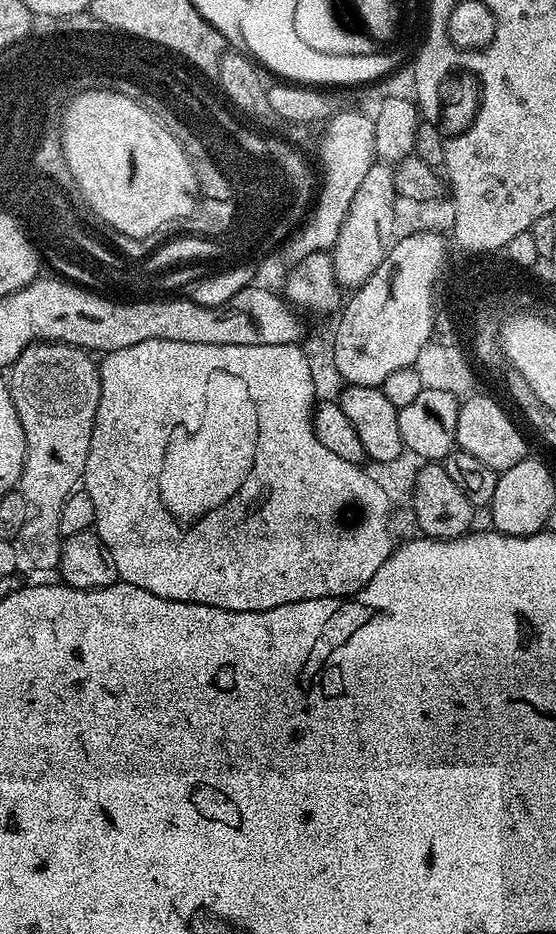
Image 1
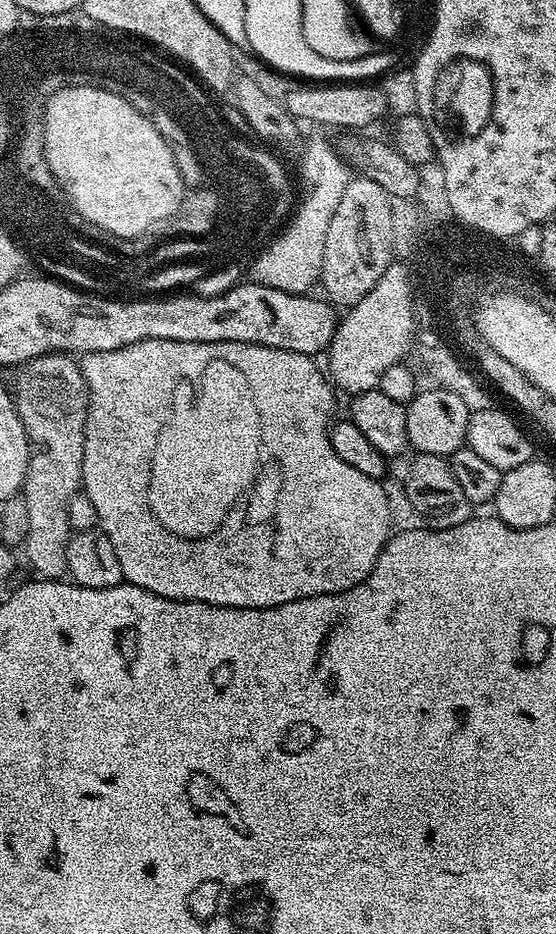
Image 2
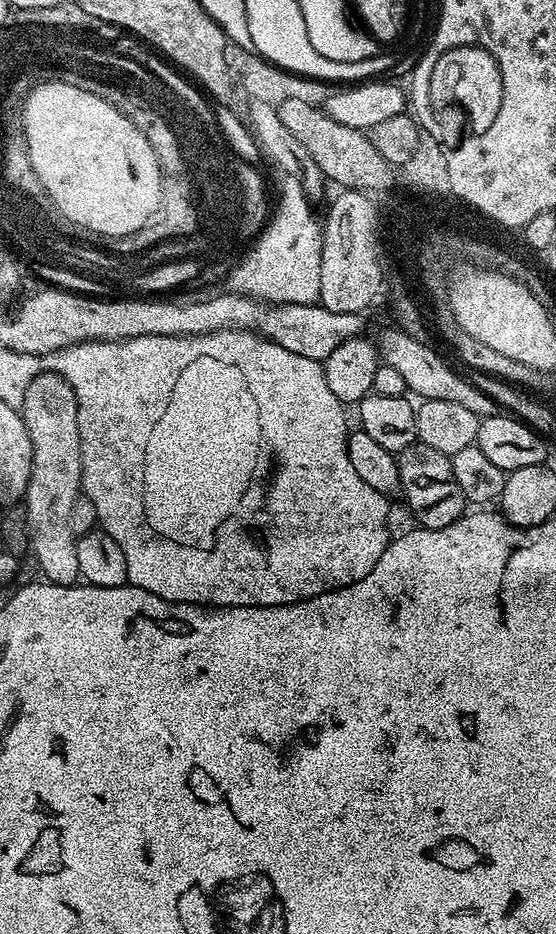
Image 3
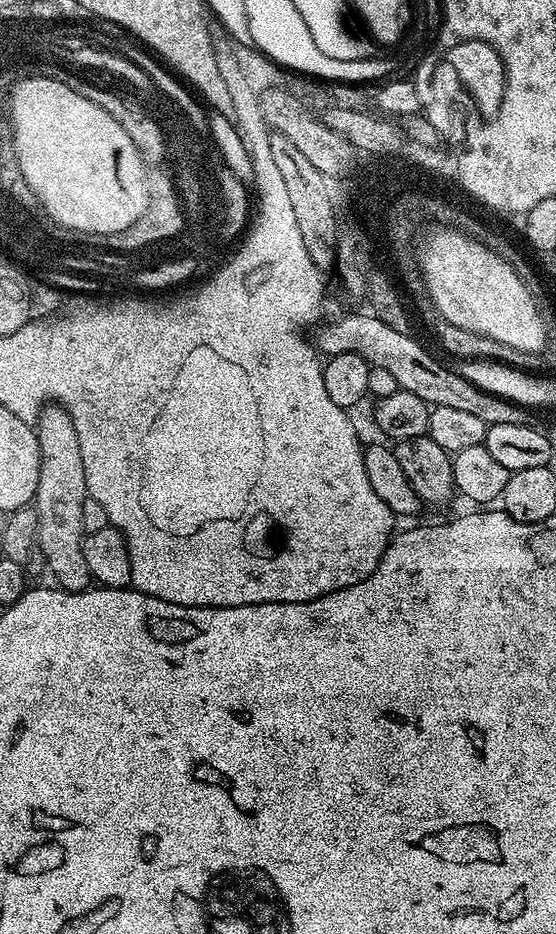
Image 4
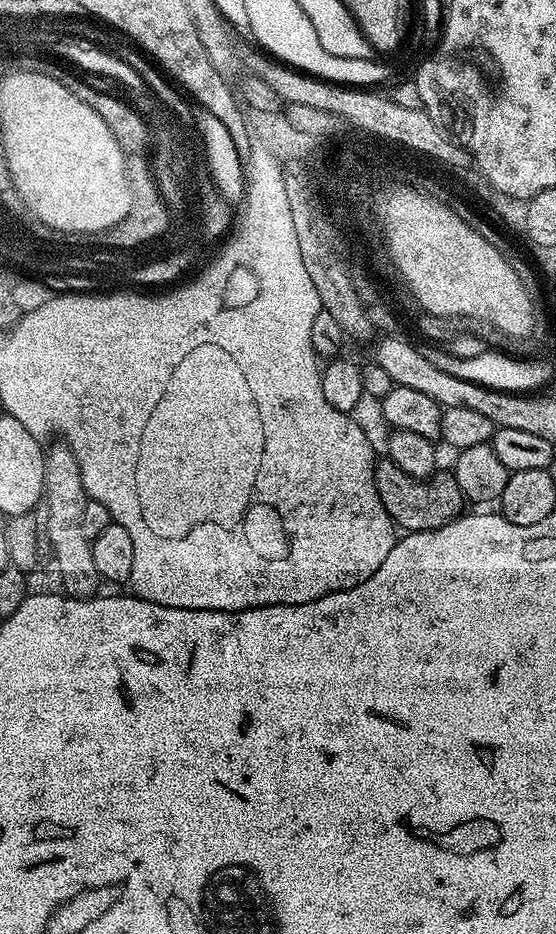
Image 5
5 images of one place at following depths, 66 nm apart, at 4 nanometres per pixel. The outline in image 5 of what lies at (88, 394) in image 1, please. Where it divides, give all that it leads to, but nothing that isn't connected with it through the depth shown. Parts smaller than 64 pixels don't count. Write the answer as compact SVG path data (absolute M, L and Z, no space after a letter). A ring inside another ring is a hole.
M67 446L48 448L44 458L44 486L46 505L48 504L48 528L46 524L46 544L52 547L56 568L60 571L63 591L69 596L88 598L101 587L98 570L94 570L92 542L82 534L82 510L89 500L82 482L82 470L78 470L78 458Z

